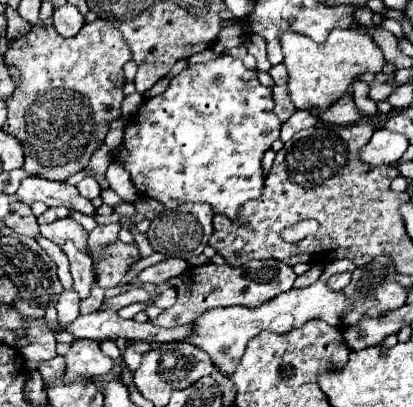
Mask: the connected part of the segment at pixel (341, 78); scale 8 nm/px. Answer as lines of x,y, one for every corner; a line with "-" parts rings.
333,29
325,43
315,43
301,33
283,33
281,47
289,71
287,91
297,109
307,109
315,117
325,113
349,89
349,83
363,73
381,73
385,65
383,51
363,29

